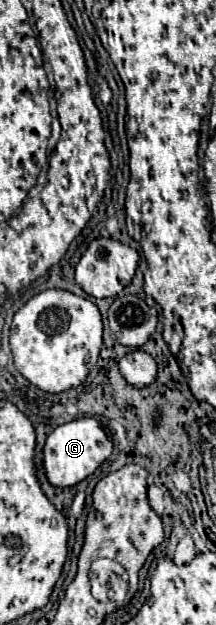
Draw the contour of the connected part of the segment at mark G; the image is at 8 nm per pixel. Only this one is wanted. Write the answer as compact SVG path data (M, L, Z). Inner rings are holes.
M80 418L58 426L44 446L44 470L52 486L74 486L88 478L112 454L112 438L96 418Z

